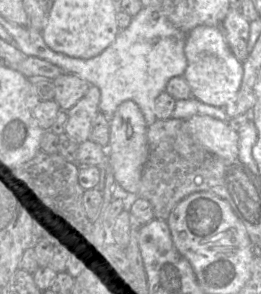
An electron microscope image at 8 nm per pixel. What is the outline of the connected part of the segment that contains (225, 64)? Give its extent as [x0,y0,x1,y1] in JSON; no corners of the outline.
[182,25,244,108]

